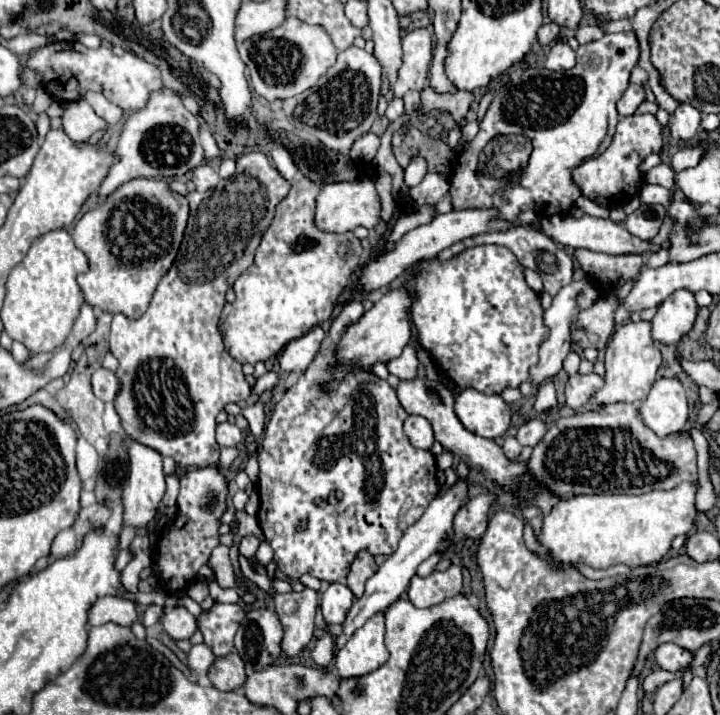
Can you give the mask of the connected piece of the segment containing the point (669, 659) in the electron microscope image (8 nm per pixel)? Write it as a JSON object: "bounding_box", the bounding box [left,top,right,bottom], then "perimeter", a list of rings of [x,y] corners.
{"bounding_box":[654,644,694,672],"perimeter":[[[660,644],[654,652],[654,658],[660,668],[664,668],[668,672],[676,672],[676,670],[688,666],[690,660],[694,658],[694,654],[676,644]]]}

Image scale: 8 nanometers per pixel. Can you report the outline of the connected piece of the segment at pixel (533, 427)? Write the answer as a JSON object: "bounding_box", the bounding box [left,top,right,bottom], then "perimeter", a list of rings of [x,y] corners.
{"bounding_box":[518,420,546,446],"perimeter":[[[528,420],[518,428],[518,442],[522,446],[536,446],[546,434],[546,424],[542,420]]]}

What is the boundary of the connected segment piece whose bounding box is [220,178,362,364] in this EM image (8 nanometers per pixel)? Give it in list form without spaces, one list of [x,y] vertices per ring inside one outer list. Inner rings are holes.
[[[310,178],[292,184],[290,194],[276,206],[276,216],[262,236],[254,264],[234,282],[236,302],[224,306],[220,330],[228,354],[240,364],[266,362],[290,340],[326,322],[350,276],[360,266],[362,246],[352,232],[328,234],[316,230],[314,200],[318,190]]]

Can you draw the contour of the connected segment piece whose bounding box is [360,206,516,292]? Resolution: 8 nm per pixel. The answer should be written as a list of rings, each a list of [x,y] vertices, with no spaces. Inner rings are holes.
[[[494,206],[492,208],[474,208],[474,210],[452,210],[448,214],[438,214],[430,224],[418,226],[418,228],[410,230],[408,234],[404,234],[392,252],[380,254],[366,268],[362,268],[360,286],[364,292],[380,290],[380,288],[388,286],[394,278],[404,274],[412,264],[426,260],[426,258],[434,258],[438,252],[442,252],[444,248],[448,248],[448,246],[452,246],[464,238],[484,234],[484,232],[504,232],[504,230],[510,230],[514,226],[516,224],[510,220],[504,220]]]

